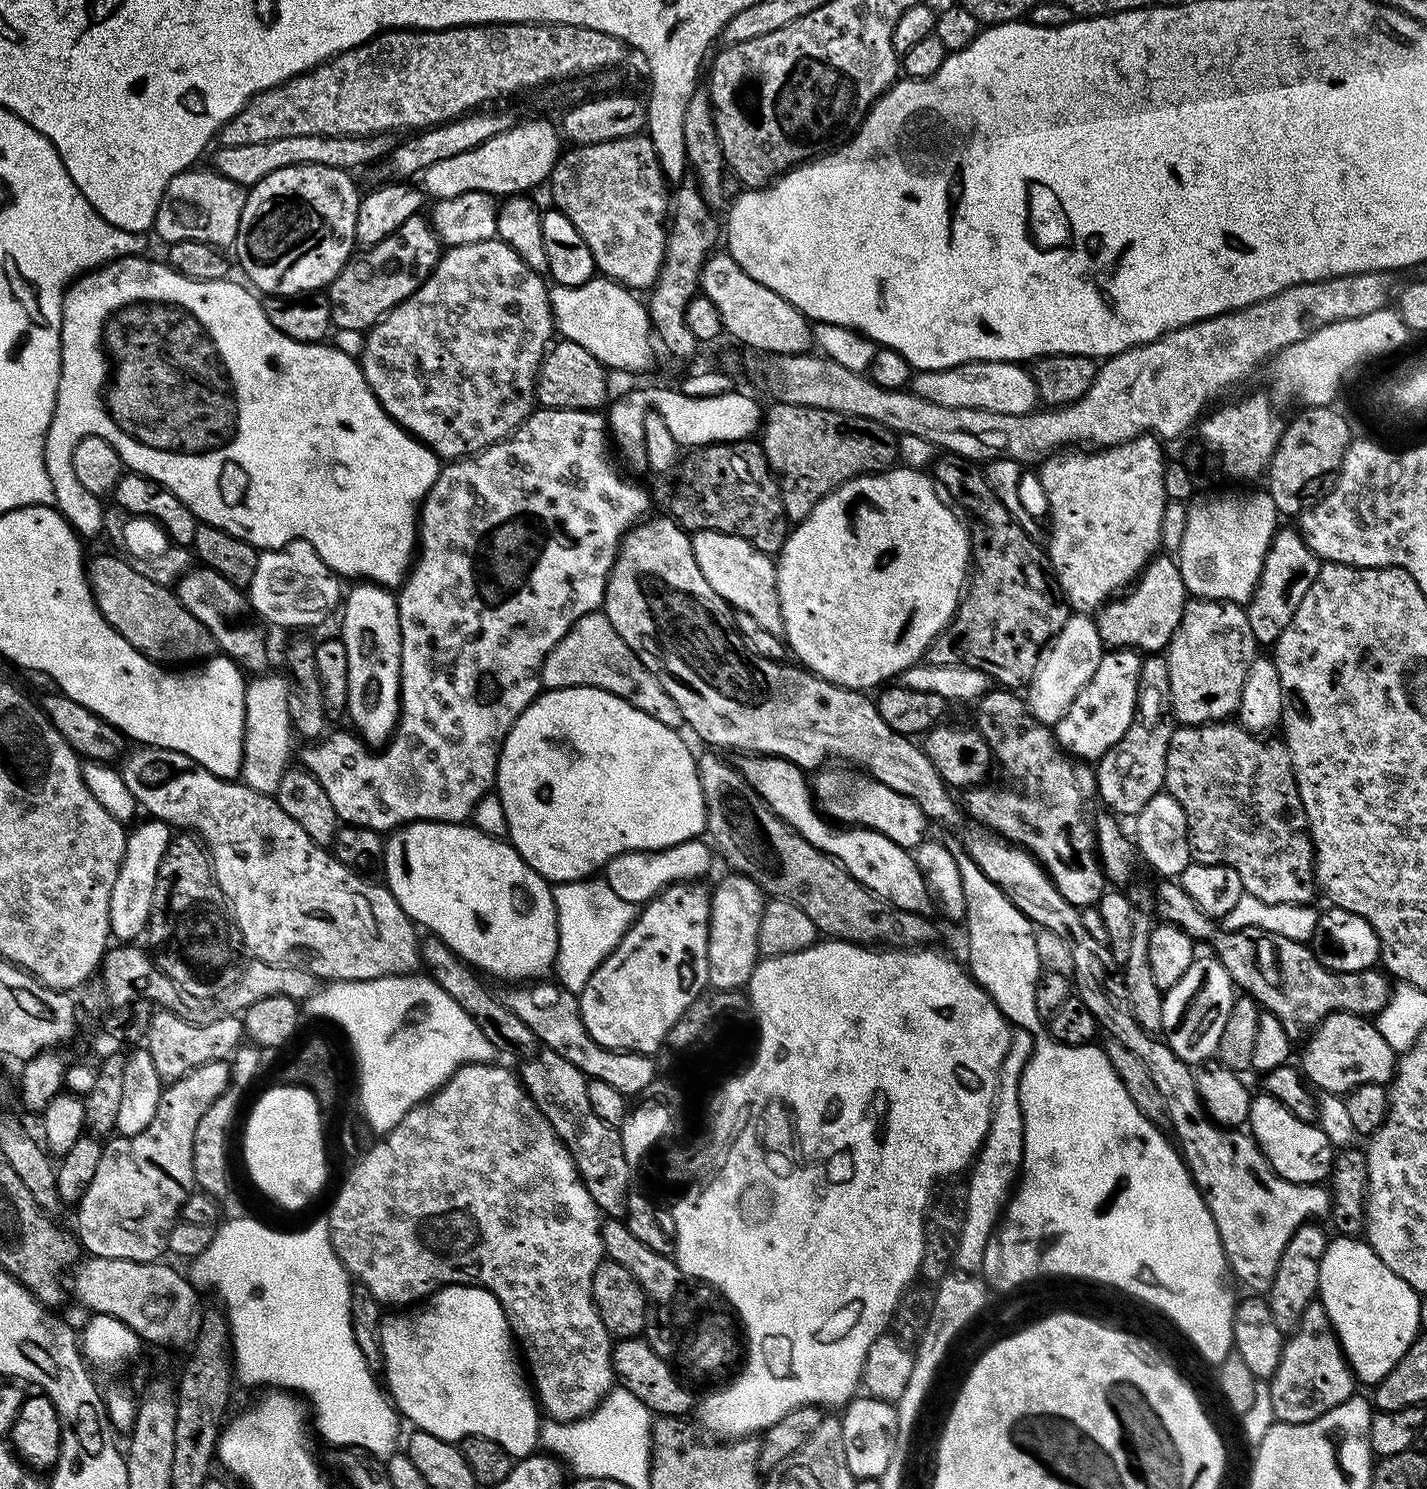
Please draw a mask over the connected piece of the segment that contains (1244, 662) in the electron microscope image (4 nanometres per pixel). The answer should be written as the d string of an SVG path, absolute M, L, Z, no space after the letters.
M1192 598L1184 607L1182 622L1178 622L1178 630L1174 630L1166 655L1170 674L1168 698L1172 702L1173 717L1184 726L1215 724L1227 721L1237 711L1247 672L1251 670L1252 660L1258 656L1258 645L1250 630L1248 613L1241 605L1229 600Z

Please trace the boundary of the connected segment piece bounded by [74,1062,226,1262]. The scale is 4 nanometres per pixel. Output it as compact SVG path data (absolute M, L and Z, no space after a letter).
M223 1063L203 1064L178 1083L167 1085L146 1130L133 1131L132 1140L117 1135L112 1138L117 1140L104 1144L102 1162L75 1209L74 1232L88 1256L156 1262L165 1255L170 1230L181 1219L181 1208L190 1193L184 1187L190 1184L194 1166L194 1130L198 1130L198 1118L223 1094L225 1072Z

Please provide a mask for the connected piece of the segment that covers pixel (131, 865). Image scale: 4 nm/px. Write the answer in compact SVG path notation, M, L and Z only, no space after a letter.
M148 818L145 821L145 824L137 823L137 828L127 833L128 841L120 863L120 873L118 878L114 878L114 890L110 890L110 926L112 936L120 942L132 942L137 939L135 936L145 935L158 866L162 866L162 854L166 854L168 842L174 835L173 829L161 820Z

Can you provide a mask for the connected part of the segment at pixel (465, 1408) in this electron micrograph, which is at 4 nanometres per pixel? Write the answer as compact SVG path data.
M451 1284L433 1292L419 1306L393 1312L393 1316L383 1317L380 1326L384 1351L382 1380L397 1413L407 1423L409 1420L419 1431L453 1442L463 1441L465 1436L485 1436L496 1440L514 1458L531 1456L537 1451L542 1412L518 1359L512 1327L494 1294L473 1284Z

